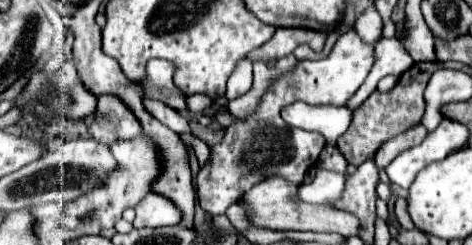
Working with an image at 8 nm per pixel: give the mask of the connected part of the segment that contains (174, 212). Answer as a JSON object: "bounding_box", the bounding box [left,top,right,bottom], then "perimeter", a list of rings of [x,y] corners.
{"bounding_box":[133,193,181,229],"perimeter":[[[147,193],[137,205],[135,205],[137,217],[133,225],[137,229],[141,227],[165,227],[165,225],[177,225],[181,221],[179,209],[165,197]]]}

